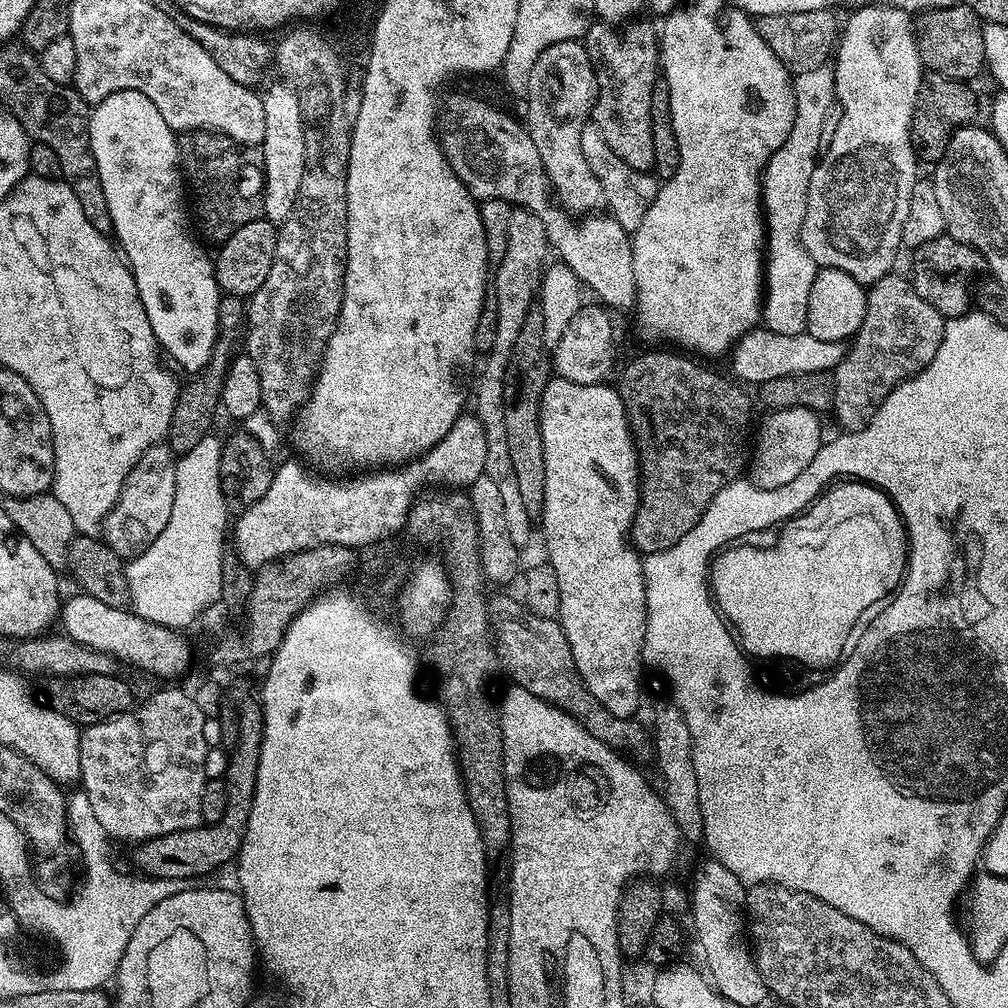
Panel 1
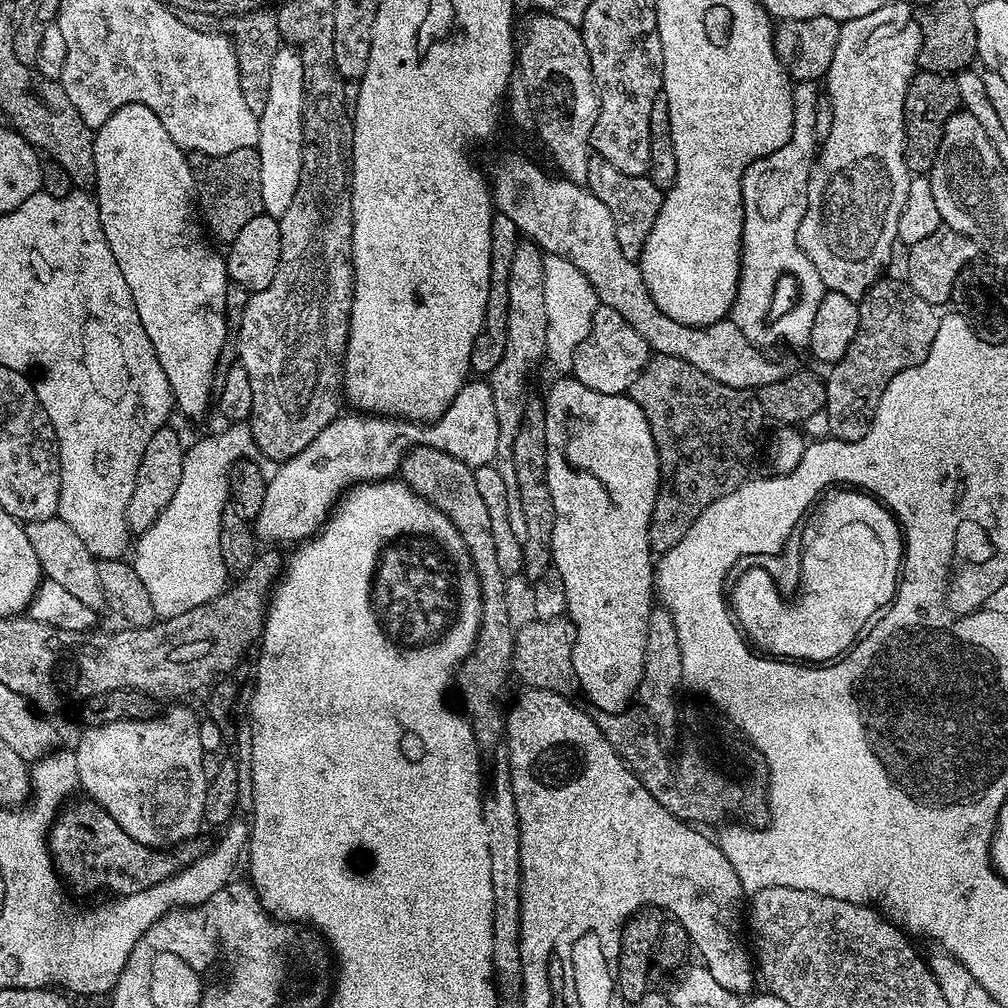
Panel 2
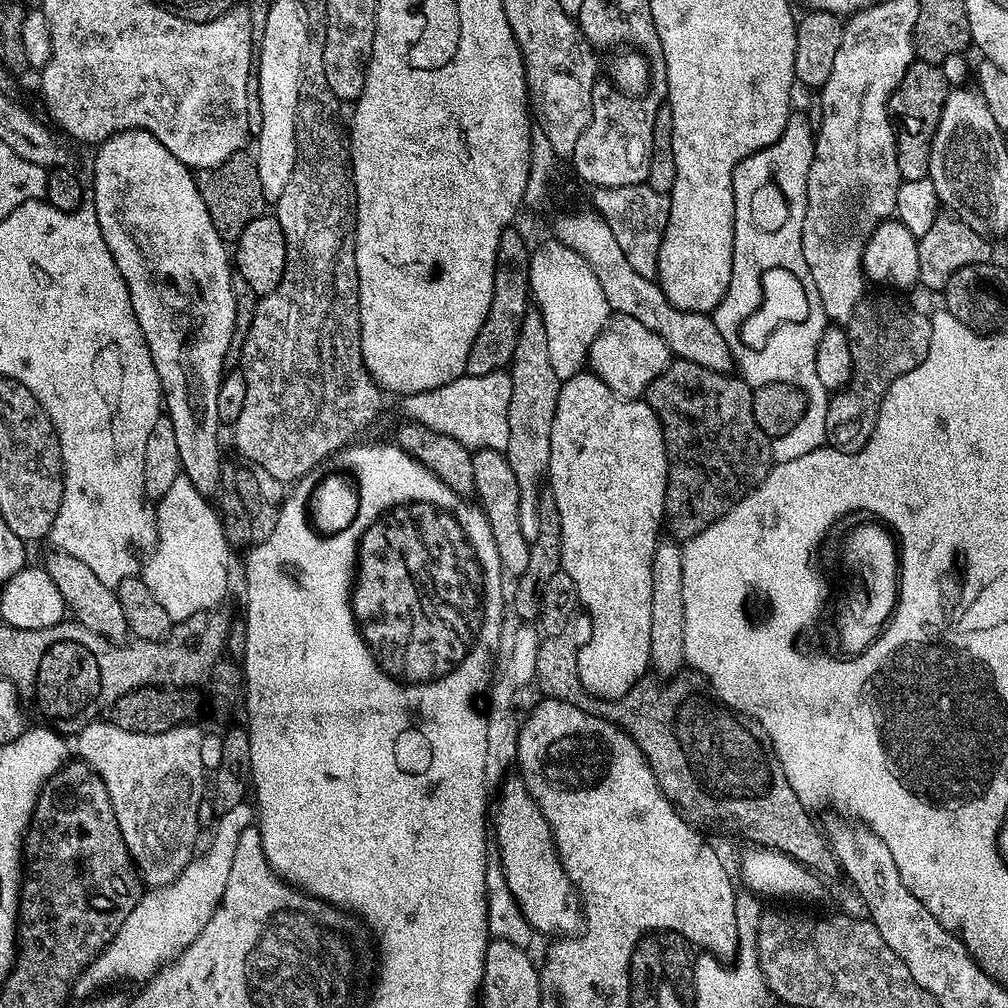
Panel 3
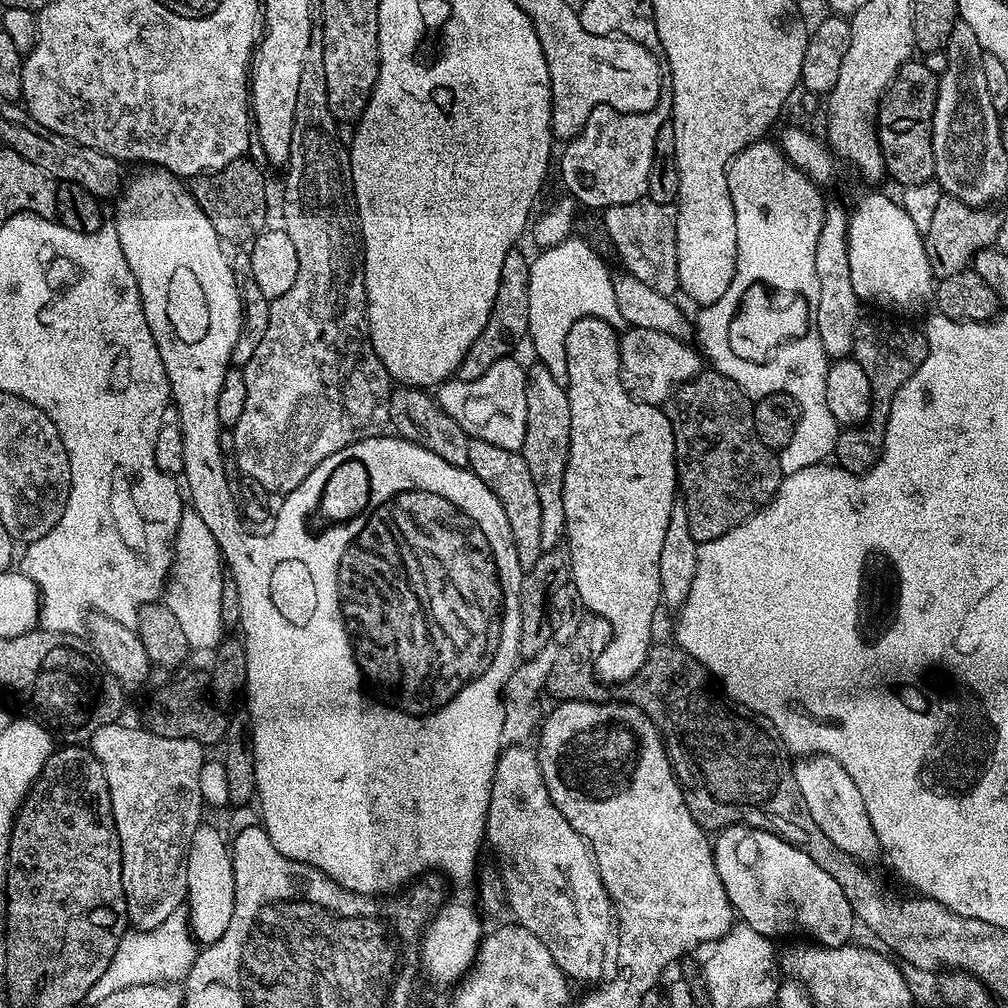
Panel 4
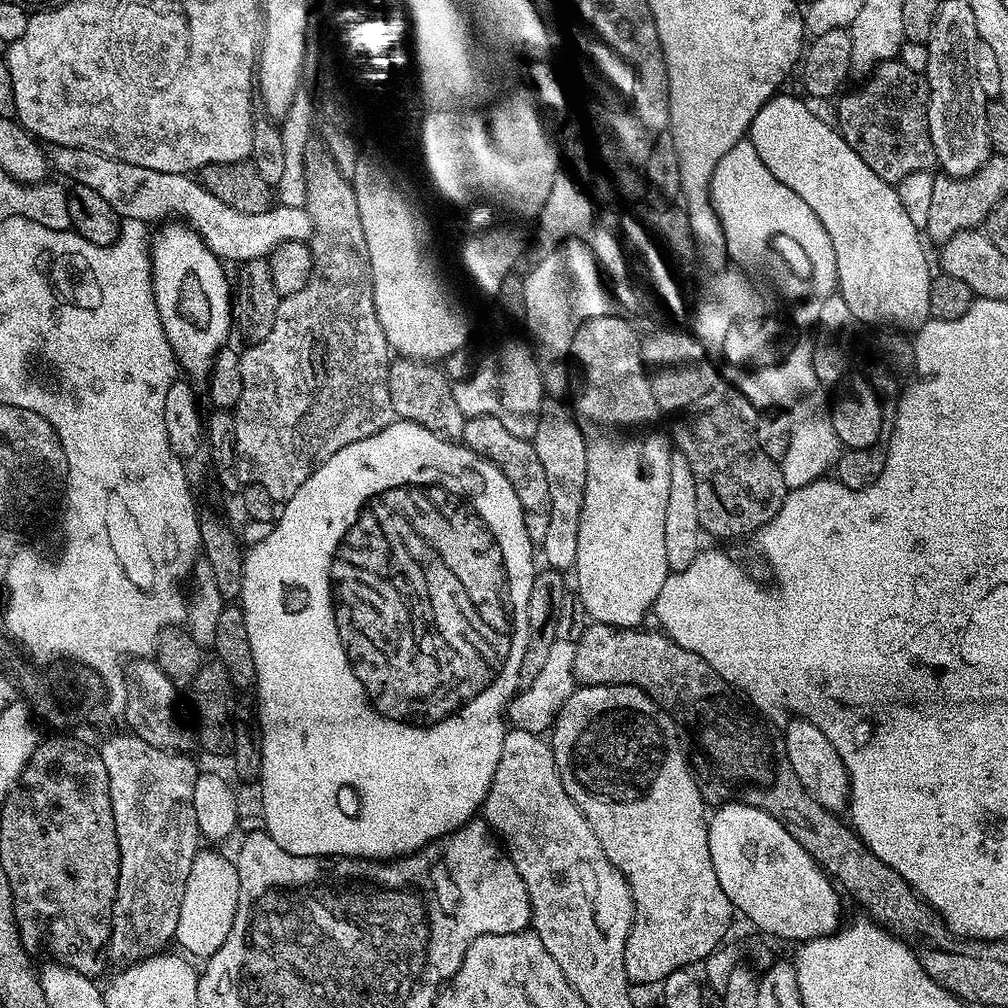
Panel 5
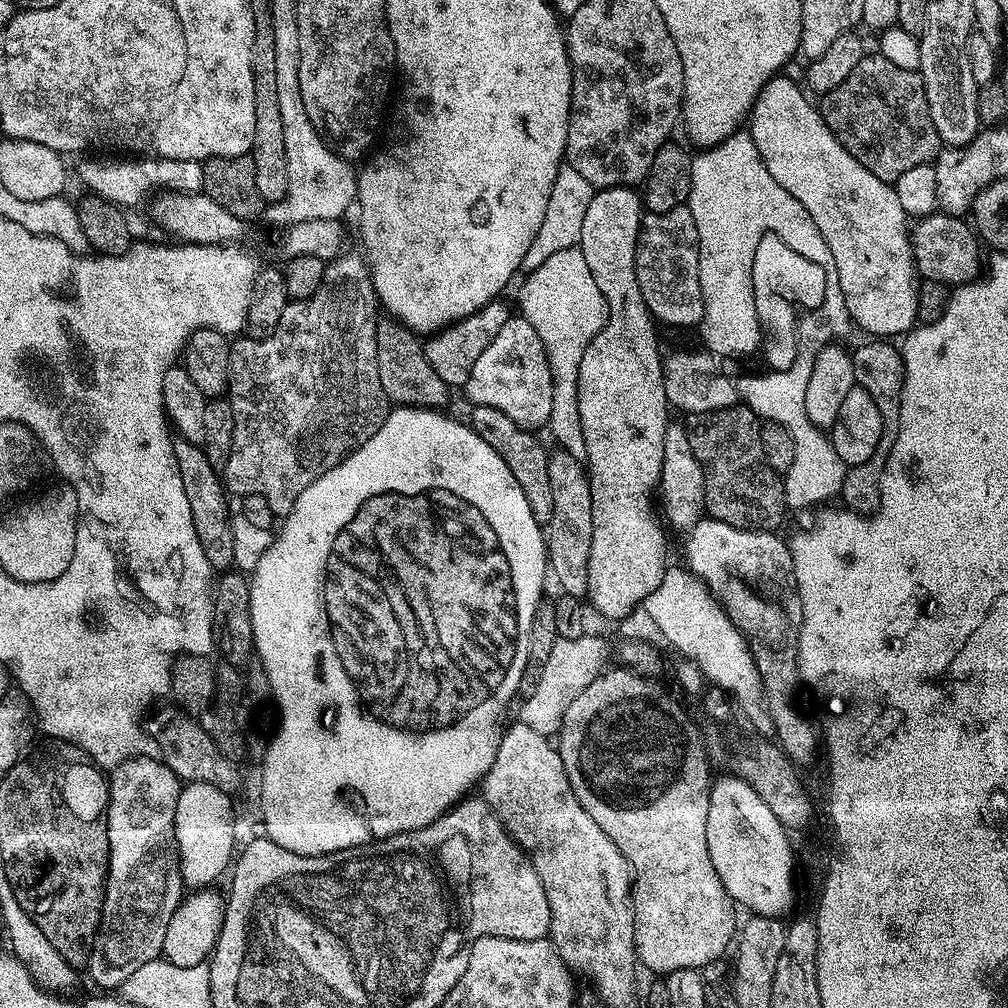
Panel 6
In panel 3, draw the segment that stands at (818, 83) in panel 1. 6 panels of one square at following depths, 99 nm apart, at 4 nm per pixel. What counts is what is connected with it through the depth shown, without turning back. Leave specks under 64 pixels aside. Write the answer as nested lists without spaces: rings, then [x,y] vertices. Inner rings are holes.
[[[799,114],[789,116],[786,130],[778,142],[750,154],[738,162],[734,170],[736,237],[732,281],[716,308],[714,319],[722,338],[726,338],[726,346],[730,346],[732,363],[746,383],[753,386],[789,384],[804,392],[820,392],[822,382],[818,382],[816,369],[818,342],[830,321],[802,250],[802,230],[808,209],[808,175],[816,157],[814,128],[805,117],[804,120]]]

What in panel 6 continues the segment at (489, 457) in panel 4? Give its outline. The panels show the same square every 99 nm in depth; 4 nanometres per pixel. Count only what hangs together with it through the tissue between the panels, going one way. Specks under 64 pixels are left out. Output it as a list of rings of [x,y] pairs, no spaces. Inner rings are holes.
[[[475,405],[471,409],[470,426],[494,451],[510,466],[510,474],[518,478],[518,486],[522,486],[522,494],[526,494],[526,502],[530,502],[530,514],[534,514],[534,522],[547,526],[554,514],[554,494],[550,491],[549,449],[540,445],[535,431],[518,426],[514,418],[506,418],[502,410],[494,410],[494,406]]]

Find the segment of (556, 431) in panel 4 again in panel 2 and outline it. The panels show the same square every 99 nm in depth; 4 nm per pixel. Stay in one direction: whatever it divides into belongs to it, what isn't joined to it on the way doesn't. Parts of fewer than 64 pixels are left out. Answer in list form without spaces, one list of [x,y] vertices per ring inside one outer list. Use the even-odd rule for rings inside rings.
[[[521,242],[518,250],[514,250],[514,263],[510,266],[510,282],[508,283],[508,326],[506,328],[506,354],[502,354],[502,362],[487,373],[486,383],[494,394],[494,411],[498,413],[498,454],[495,465],[506,478],[506,507],[510,509],[510,530],[514,530],[514,538],[523,542],[526,538],[526,521],[522,514],[522,501],[518,495],[518,482],[514,482],[514,462],[512,447],[514,438],[520,429],[524,417],[524,383],[532,372],[532,367],[546,356],[546,278],[544,277],[545,253],[538,245]]]

